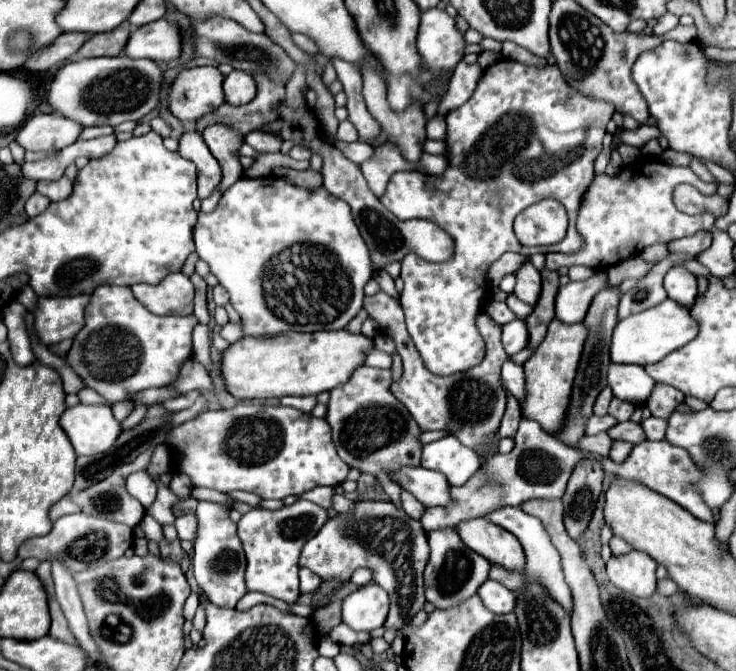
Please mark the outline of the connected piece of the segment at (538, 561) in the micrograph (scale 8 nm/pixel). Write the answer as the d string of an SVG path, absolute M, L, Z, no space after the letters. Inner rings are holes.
M502 507L502 509L496 509L496 511L488 513L488 519L518 537L518 541L522 543L524 553L526 553L526 571L528 571L528 575L534 577L534 579L538 579L548 589L548 593L552 595L552 599L556 599L566 611L572 611L572 597L570 597L570 589L568 589L568 585L564 581L564 573L562 573L562 567L560 567L560 555L552 547L550 537L546 533L544 525L536 517L524 513L520 507Z

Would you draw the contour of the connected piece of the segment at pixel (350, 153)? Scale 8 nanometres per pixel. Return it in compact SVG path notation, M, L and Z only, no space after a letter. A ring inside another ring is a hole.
M360 141L352 143L337 142L336 147L352 162L360 165L363 160L369 159L374 154L374 147Z

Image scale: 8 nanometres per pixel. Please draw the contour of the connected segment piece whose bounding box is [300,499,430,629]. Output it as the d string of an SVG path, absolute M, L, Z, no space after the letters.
M360 499L354 503L354 509L348 513L336 513L326 521L326 525L304 545L300 555L300 567L308 567L316 575L322 577L322 581L338 579L340 583L346 583L352 573L360 567L368 567L372 571L372 581L386 589L390 597L390 613L384 623L384 627L400 629L404 621L408 621L414 613L418 613L426 599L424 599L424 583L422 583L422 571L428 563L430 547L426 541L426 531L420 525L420 521L406 515L404 509L396 507L392 501L378 501L378 499Z

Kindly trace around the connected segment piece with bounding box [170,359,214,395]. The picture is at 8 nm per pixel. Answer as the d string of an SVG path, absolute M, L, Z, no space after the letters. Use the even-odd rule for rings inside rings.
M188 359L182 367L180 367L180 375L174 383L170 383L178 393L188 393L192 389L204 389L204 391L214 391L214 383L212 377L208 375L208 371L204 369L202 363L198 363L196 359Z

